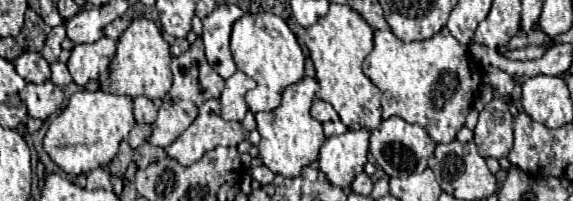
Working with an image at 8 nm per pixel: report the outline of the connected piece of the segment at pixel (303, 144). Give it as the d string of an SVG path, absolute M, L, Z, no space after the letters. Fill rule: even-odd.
M305 77L301 83L289 85L283 91L283 101L275 111L255 115L257 131L261 133L259 157L261 157L263 165L269 167L277 175L295 179L301 175L303 167L311 165L319 157L319 147L325 143L325 135L323 135L321 123L309 115L317 89L319 89L317 81Z

